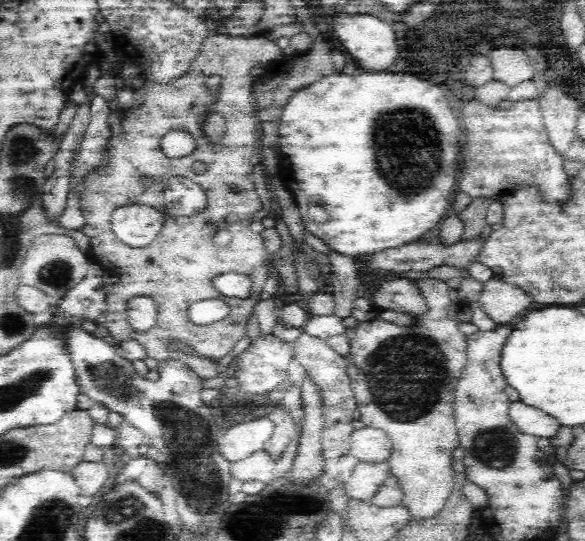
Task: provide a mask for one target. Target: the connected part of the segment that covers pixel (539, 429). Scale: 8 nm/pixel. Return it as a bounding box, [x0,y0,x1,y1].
[509,402,563,440]

